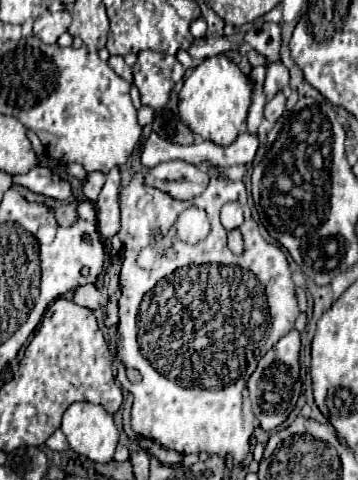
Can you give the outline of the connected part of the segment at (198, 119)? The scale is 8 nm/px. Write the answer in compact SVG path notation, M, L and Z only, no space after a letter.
M207 57L191 71L183 83L179 93L179 117L193 133L201 135L203 139L209 139L217 145L231 145L245 127L251 95L253 85L249 77L245 77L229 57Z

